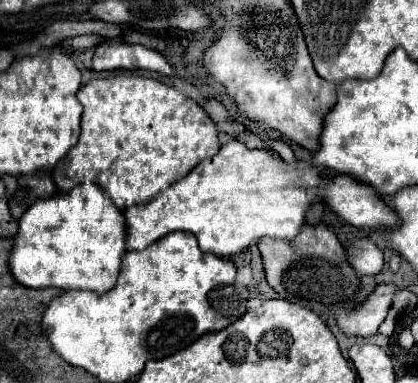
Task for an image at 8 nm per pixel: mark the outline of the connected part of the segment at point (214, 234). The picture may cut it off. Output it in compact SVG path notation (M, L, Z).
M234 139L222 145L222 149L214 157L208 157L206 161L198 163L184 179L176 181L172 187L166 187L150 203L126 209L126 245L128 249L146 249L148 245L152 245L154 241L162 239L172 231L186 231L198 239L202 251L216 253L220 257L232 257L262 237L294 239L306 225L306 213L314 203L330 205L330 209L336 215L340 215L346 223L358 229L390 229L400 223L394 209L386 205L370 185L358 183L348 175L334 175L326 179L318 173L318 169L312 163L304 159L296 159L296 163L286 163L278 155L272 155L268 149L250 149L242 141Z

